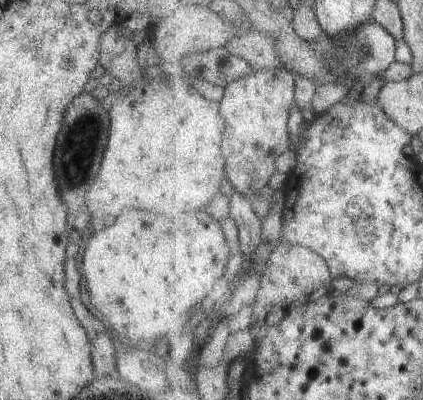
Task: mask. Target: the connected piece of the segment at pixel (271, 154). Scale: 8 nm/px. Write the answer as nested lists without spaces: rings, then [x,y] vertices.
[[[284,68],[259,69],[225,88],[220,114],[226,121],[222,143],[226,174],[231,186],[249,200],[268,186],[277,172],[275,160],[289,150],[289,116],[291,108],[297,106],[296,80],[297,75]]]

